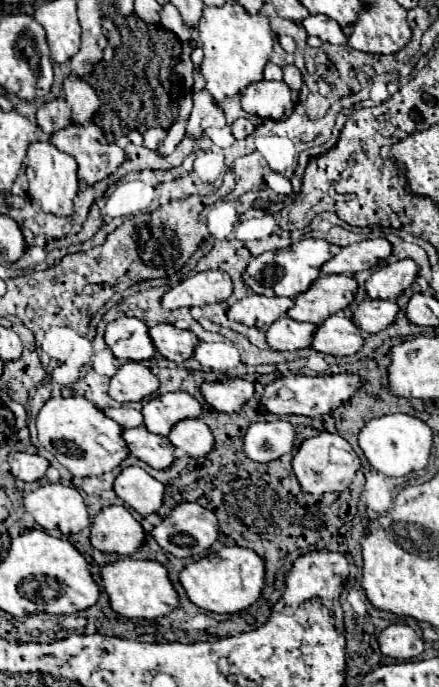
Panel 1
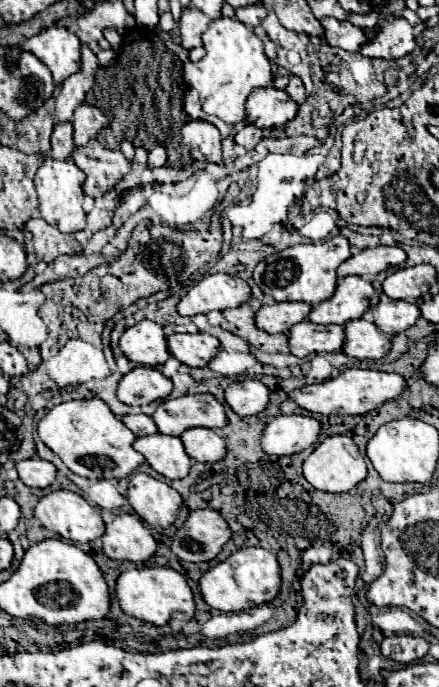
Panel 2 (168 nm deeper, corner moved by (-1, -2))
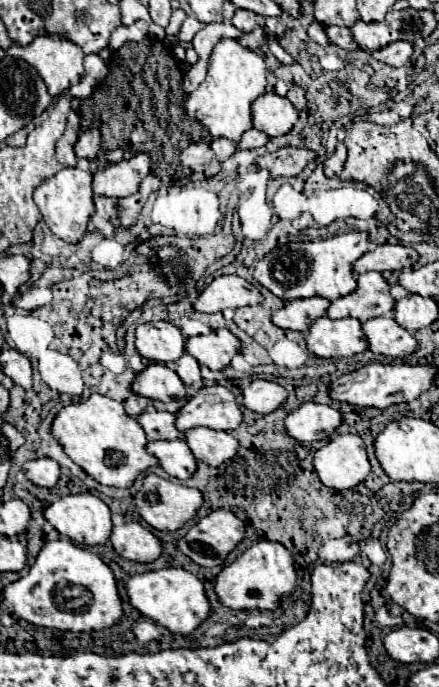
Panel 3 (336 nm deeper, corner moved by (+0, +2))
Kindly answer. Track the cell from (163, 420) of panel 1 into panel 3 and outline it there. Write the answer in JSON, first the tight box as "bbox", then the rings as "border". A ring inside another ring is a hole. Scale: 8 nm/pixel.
{"bbox":[175,386,243,432],"border":[[[205,386],[185,402],[175,414],[175,426],[179,432],[209,426],[213,430],[235,430],[243,420],[237,398],[225,386]]]}

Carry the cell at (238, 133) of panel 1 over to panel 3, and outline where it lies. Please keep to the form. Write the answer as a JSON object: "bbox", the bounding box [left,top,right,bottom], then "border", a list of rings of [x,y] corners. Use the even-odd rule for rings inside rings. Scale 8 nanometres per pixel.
{"bbox":[185,38,269,150],"border":[[[221,38],[215,44],[211,58],[207,62],[207,78],[195,92],[189,94],[185,102],[185,110],[189,116],[197,118],[203,126],[207,126],[215,138],[225,136],[235,142],[241,138],[237,142],[239,148],[247,148],[247,150],[259,148],[269,140],[269,136],[251,128],[251,102],[265,92],[265,76],[267,76],[267,66],[261,56],[241,46],[235,38]]]}

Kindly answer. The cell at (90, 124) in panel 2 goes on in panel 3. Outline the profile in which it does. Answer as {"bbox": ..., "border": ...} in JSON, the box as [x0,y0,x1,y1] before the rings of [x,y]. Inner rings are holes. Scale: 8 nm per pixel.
{"bbox":[75,128,101,160],"border":[[[97,128],[83,130],[83,132],[79,134],[77,144],[75,144],[75,154],[77,154],[77,158],[83,158],[83,160],[93,160],[93,158],[97,158],[99,140],[101,140],[101,132],[99,132]]]}

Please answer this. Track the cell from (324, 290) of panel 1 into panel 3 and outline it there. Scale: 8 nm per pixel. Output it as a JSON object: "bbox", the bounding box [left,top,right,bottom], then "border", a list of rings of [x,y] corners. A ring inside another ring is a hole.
{"bbox":[329,272,395,322],"border":[[[365,272],[357,276],[357,288],[331,302],[329,318],[357,318],[359,322],[387,316],[393,312],[395,300],[389,296],[389,284],[379,272]]]}

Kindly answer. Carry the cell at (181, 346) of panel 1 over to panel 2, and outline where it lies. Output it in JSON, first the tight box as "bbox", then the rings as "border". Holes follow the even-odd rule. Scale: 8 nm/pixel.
{"bbox":[170,334,220,368],"border":[[[170,334],[170,352],[190,368],[206,368],[208,362],[220,352],[218,338],[210,334]]]}

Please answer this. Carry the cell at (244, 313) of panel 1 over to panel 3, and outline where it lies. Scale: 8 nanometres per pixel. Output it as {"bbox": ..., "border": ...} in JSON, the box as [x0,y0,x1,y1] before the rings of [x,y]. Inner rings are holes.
{"bbox":[271,298,329,330],"border":[[[301,298],[301,300],[291,300],[285,302],[283,308],[275,310],[271,316],[271,322],[283,330],[307,330],[307,326],[315,320],[325,316],[329,308],[329,300],[325,298]]]}

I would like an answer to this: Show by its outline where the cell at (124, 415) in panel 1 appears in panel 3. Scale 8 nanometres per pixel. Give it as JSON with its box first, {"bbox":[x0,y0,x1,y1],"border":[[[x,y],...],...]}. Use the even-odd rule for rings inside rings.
{"bbox":[137,410,185,440],"border":[[[145,410],[143,414],[137,416],[137,422],[147,434],[147,440],[175,440],[175,438],[185,438],[173,424],[175,414],[171,412],[149,412]]]}

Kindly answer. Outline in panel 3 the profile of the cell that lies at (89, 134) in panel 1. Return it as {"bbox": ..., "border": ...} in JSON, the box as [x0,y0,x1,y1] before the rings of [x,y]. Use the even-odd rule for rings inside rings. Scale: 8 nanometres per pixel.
{"bbox":[89,154,151,198],"border":[[[135,154],[131,160],[121,160],[107,168],[101,168],[99,160],[91,160],[89,170],[93,174],[95,194],[121,198],[139,188],[141,180],[151,172],[151,158],[149,154]]]}

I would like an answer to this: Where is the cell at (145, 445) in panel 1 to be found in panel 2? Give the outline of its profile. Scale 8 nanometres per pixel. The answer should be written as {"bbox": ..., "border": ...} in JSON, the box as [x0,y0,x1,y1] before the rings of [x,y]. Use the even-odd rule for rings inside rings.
{"bbox":[132,434,192,480],"border":[[[154,434],[154,436],[140,436],[132,444],[134,450],[138,450],[146,462],[162,476],[176,480],[188,476],[188,470],[192,466],[190,456],[186,454],[182,440],[176,436],[166,434]]]}

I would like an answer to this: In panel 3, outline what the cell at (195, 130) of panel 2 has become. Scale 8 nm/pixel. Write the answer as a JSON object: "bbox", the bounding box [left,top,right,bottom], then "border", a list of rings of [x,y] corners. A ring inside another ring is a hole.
{"bbox":[181,142,219,176],"border":[[[193,142],[189,148],[181,152],[181,164],[189,166],[195,172],[203,172],[205,176],[215,176],[219,172],[219,160],[215,152],[205,142]]]}

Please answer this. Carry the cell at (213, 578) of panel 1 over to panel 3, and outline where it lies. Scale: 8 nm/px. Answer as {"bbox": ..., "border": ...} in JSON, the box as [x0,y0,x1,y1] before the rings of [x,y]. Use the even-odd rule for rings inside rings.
{"bbox":[215,542,295,610],"border":[[[257,542],[247,548],[235,562],[225,566],[215,578],[219,602],[233,610],[275,610],[283,598],[295,590],[295,566],[289,550],[277,542]]]}

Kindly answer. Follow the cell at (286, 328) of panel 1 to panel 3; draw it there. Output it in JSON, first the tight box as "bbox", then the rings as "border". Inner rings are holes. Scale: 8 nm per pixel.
{"bbox":[305,316,367,358],"border":[[[327,316],[317,318],[305,330],[307,350],[321,358],[353,356],[367,348],[361,322],[355,318],[331,320]]]}

